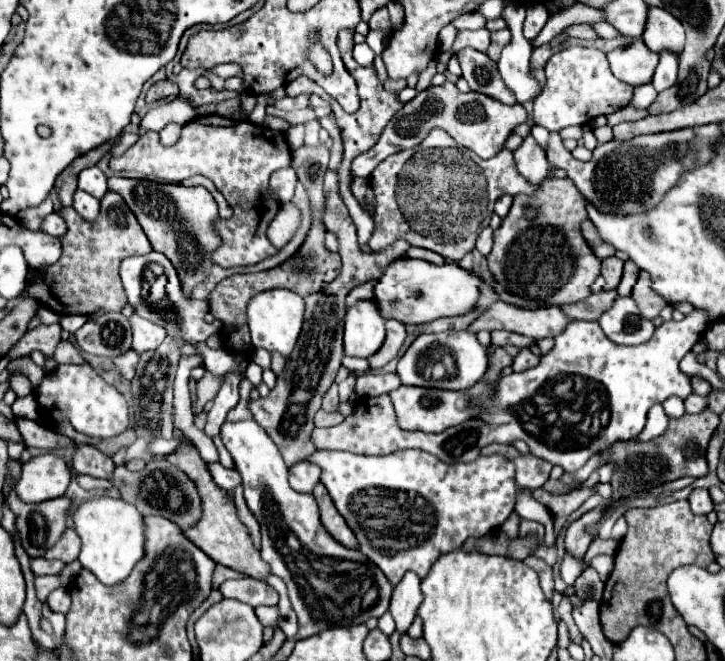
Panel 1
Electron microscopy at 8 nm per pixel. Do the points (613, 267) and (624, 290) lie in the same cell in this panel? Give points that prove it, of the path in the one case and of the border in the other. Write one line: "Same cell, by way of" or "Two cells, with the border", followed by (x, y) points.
Two cells, with the border (616, 289), (623, 275), (624, 261)

